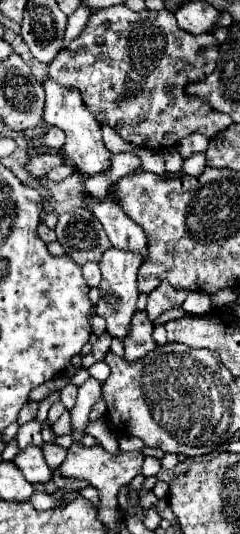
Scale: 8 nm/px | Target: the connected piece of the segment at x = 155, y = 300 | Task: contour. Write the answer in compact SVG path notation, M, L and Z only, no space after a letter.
M162 282L156 290L150 292L148 296L148 306L146 306L146 314L148 318L154 322L162 312L170 310L170 308L180 308L186 300L190 292L182 290L182 288L174 288L172 284Z

